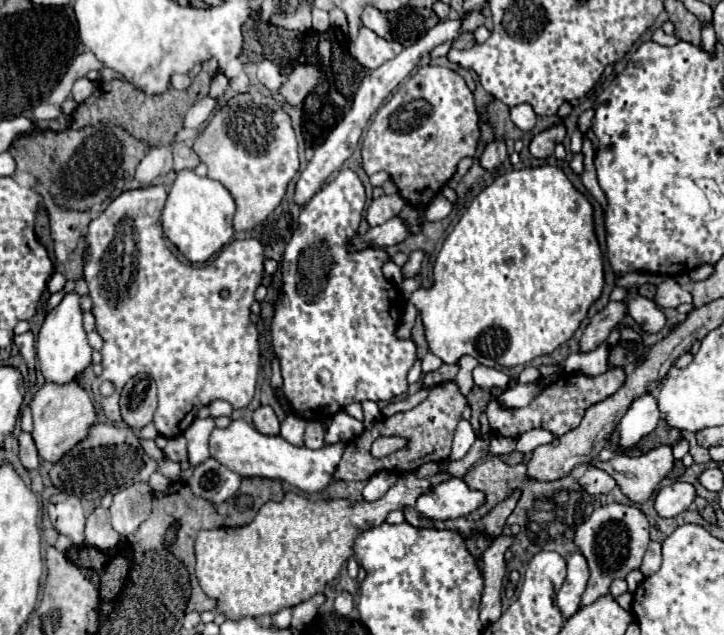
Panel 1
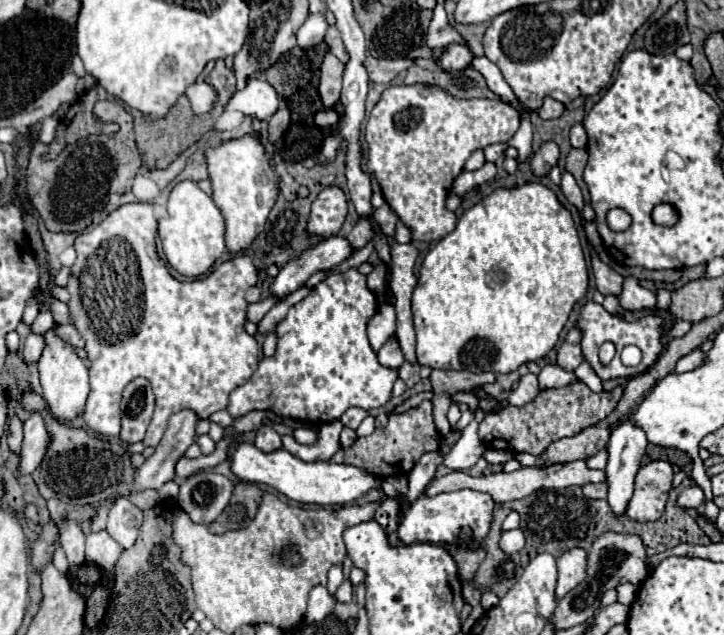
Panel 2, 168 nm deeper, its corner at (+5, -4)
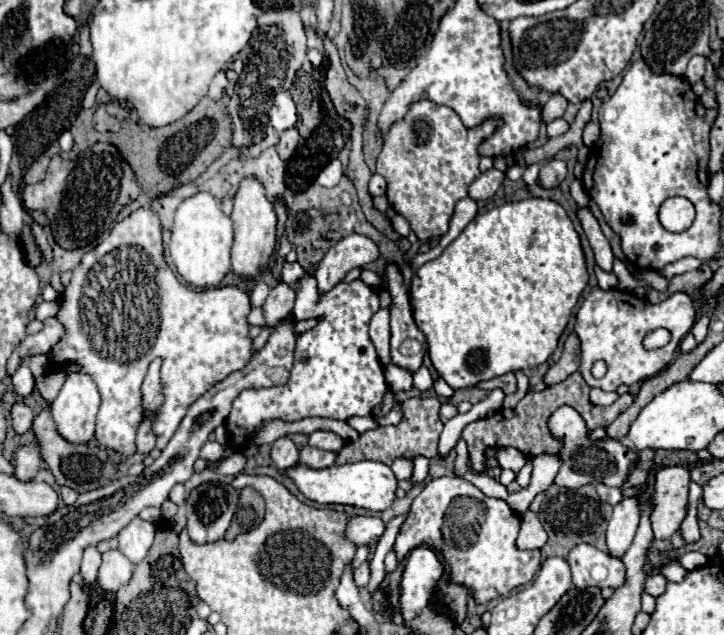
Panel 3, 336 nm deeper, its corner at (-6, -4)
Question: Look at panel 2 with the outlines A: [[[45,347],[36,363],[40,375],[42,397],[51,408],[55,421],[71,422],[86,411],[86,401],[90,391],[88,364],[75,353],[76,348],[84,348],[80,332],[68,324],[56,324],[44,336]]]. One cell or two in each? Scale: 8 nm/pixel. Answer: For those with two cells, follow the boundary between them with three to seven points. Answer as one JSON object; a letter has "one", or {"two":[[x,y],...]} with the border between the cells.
{"A":{"two":[[55,328],[55,334],[75,348]]}}

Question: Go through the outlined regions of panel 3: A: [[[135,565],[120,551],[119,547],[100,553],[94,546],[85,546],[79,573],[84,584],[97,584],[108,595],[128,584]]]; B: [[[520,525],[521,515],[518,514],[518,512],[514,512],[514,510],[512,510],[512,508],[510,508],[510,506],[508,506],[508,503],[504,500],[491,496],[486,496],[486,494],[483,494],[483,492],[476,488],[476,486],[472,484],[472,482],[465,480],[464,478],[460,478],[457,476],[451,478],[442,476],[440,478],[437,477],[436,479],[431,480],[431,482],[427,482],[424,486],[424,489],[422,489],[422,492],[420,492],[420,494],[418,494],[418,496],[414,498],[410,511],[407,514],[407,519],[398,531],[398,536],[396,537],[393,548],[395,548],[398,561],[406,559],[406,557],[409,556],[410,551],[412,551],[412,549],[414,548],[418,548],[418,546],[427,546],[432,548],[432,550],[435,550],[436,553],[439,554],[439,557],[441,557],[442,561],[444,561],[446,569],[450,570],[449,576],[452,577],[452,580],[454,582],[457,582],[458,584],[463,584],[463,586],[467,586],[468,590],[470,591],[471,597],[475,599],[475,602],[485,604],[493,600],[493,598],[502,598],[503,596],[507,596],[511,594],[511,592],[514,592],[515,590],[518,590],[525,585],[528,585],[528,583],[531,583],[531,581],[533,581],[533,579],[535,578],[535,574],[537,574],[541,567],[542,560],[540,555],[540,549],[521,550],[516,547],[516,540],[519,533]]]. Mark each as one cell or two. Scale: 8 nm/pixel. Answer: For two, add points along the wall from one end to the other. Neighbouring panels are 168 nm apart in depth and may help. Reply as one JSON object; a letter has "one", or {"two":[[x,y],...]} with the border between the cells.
{"A":{"two":[[101,553],[98,568],[96,583]]},"B":"one"}

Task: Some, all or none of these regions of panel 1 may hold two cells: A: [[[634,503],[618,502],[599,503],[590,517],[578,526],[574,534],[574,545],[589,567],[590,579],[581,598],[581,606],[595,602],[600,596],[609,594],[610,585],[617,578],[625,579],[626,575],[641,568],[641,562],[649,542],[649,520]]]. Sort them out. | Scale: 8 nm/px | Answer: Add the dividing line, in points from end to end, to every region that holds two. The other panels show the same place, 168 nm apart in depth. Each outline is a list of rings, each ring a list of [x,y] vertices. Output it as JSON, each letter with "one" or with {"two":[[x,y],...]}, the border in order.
{"A":"one"}

